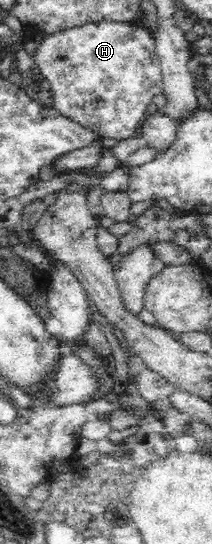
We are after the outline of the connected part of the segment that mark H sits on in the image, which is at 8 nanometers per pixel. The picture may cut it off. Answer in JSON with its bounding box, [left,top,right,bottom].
[31,21,162,141]

